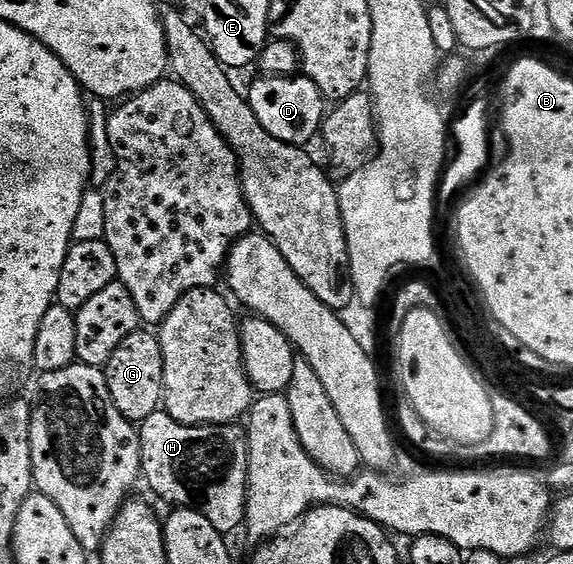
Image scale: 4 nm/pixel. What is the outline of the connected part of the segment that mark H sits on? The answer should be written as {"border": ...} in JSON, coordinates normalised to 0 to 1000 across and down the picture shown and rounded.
{"border":[[[281,725],[262,732],[262,739],[255,739],[251,748],[243,752],[241,770],[244,773],[244,833],[248,837],[250,855],[258,855],[258,863],[279,885],[300,892],[309,901],[333,899],[335,904],[353,910],[353,917],[360,917],[360,924],[366,924],[366,931],[373,931],[373,938],[380,938],[386,949],[403,950],[403,941],[421,940],[426,934],[426,911],[429,910],[429,888],[433,887],[433,766],[417,748],[386,750],[382,754],[344,754],[339,750],[312,750],[304,746],[304,739],[297,739],[293,730]]]}

